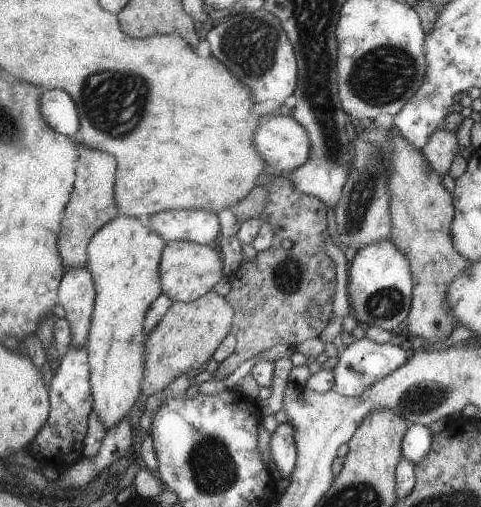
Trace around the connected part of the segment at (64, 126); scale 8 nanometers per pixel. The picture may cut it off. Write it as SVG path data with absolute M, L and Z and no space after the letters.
M55 88L44 90L38 99L38 110L53 131L75 138L79 127L77 108L65 91Z

